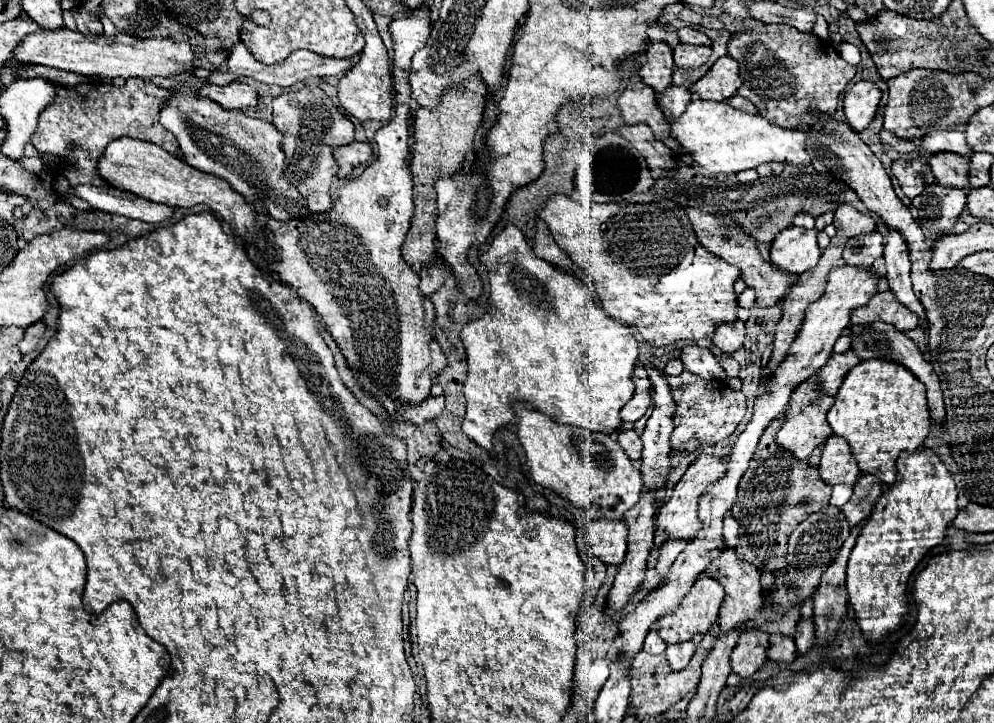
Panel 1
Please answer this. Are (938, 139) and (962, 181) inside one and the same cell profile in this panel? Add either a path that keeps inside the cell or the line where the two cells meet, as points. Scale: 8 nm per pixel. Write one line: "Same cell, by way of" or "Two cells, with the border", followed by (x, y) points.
Two cells, with the border (929, 158), (935, 155), (941, 155), (944, 152), (951, 152), (960, 156), (968, 157), (970, 159)

